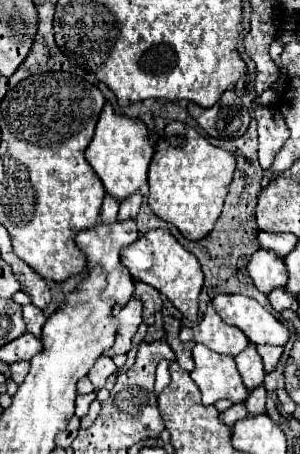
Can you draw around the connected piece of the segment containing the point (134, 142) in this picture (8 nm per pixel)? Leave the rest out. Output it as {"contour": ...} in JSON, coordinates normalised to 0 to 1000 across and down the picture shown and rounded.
{"contour":[[[350,229],[337,260],[323,269],[317,300],[283,330],[283,348],[343,401],[357,427],[410,445],[423,432],[463,423],[490,405],[490,370],[510,348],[510,317],[497,308],[483,273],[463,260],[397,256],[377,247],[370,229]]]}

